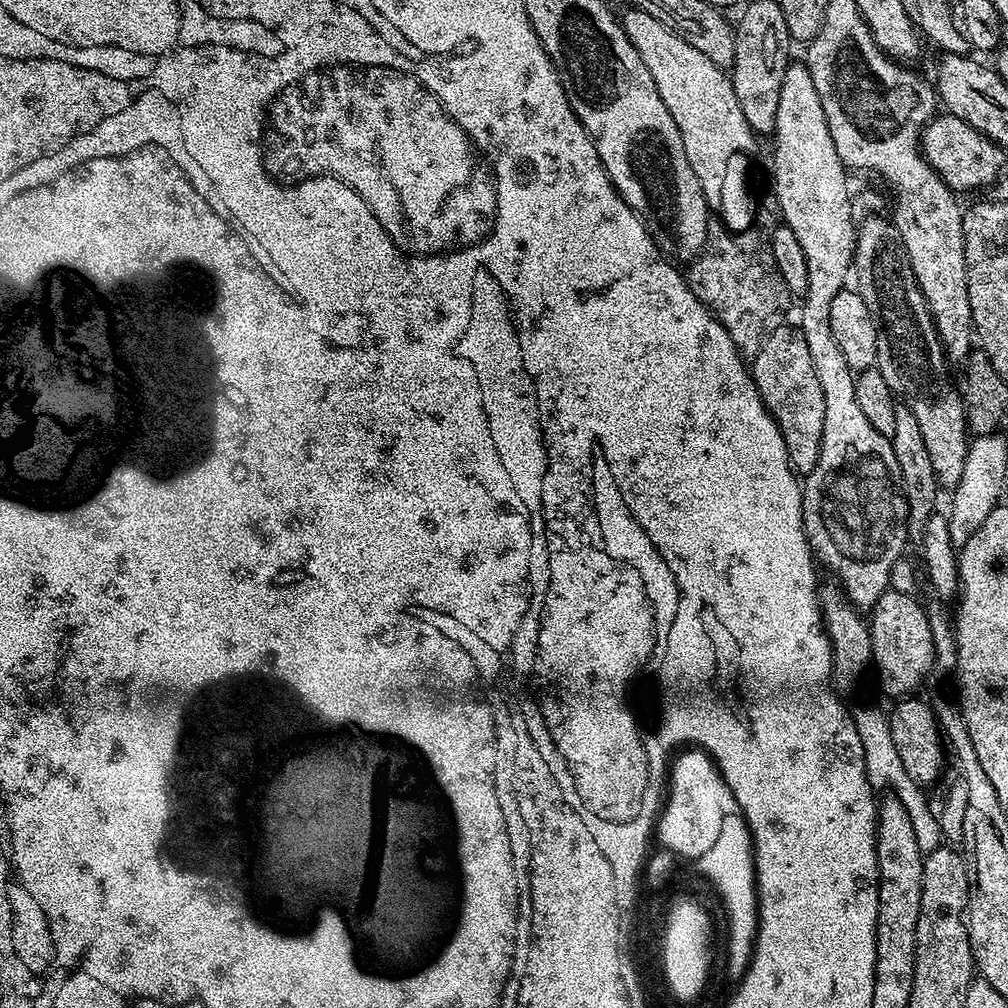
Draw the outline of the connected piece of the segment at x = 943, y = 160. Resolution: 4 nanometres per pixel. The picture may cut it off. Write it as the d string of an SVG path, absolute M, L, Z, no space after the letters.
M940 114L929 120L920 138L920 150L942 182L946 182L946 186L957 194L972 192L975 188L987 189L995 184L996 177L1005 167L1005 149L957 116Z

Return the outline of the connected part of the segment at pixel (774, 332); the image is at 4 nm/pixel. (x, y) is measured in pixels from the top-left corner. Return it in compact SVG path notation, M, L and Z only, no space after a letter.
M773 327L764 337L758 354L751 357L750 371L764 408L774 418L782 434L782 442L786 442L786 454L793 469L800 474L812 472L814 466L818 466L818 454L822 450L822 438L826 426L826 398L823 397L822 382L818 382L815 364L810 356L810 346L806 344L806 338L803 337L799 327Z

